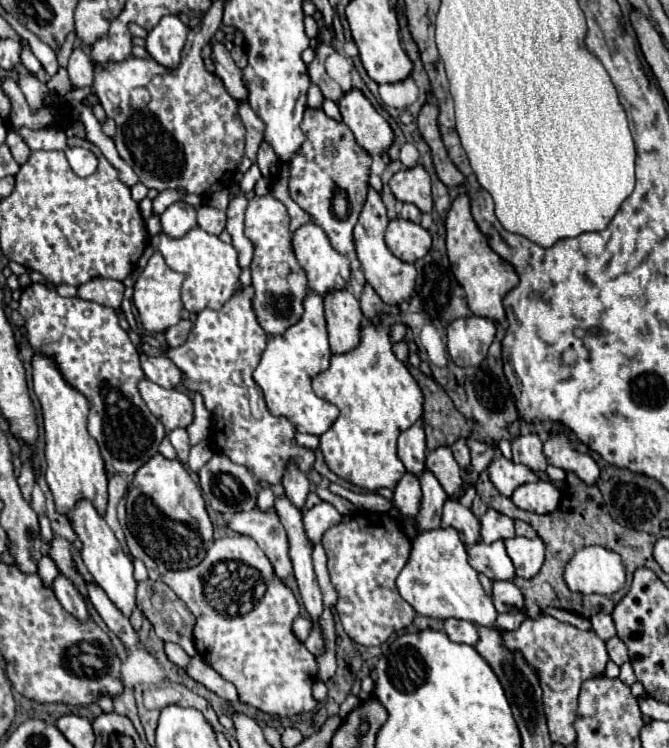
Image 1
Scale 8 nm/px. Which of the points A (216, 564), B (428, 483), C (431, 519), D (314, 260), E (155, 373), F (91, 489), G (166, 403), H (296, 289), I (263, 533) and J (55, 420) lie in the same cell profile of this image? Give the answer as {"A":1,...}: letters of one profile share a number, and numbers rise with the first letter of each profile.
{"A":1,"B":2,"C":2,"D":3,"E":4,"F":5,"G":6,"H":7,"I":8,"J":5}

